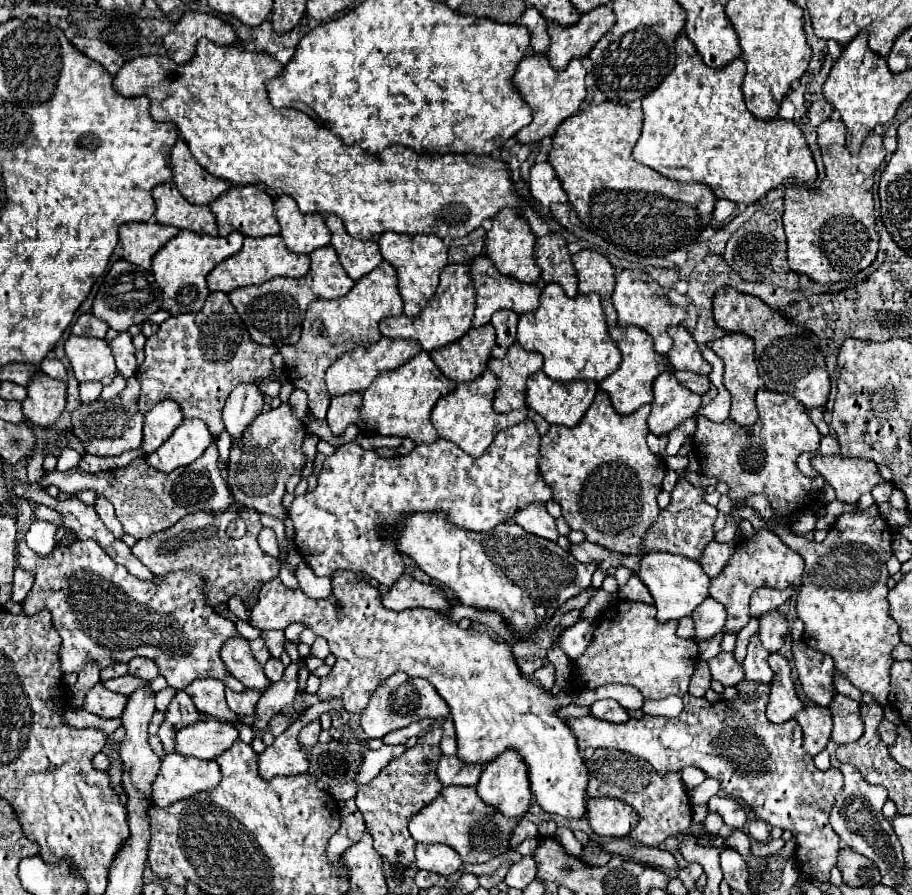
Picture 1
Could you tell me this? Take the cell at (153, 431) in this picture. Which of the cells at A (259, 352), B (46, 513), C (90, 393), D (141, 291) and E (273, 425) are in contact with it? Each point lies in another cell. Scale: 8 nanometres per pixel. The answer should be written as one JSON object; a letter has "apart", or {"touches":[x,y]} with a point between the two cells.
{"A":{"touches":[172,401]},"B":"apart","C":"apart","D":"apart","E":"apart"}

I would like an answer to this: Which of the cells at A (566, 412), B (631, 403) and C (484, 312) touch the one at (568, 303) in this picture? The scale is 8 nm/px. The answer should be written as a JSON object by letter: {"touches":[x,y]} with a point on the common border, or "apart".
{"A":{"touches":[566,382]},"B":{"touches":[620,353]},"C":{"touches":[538,304]}}

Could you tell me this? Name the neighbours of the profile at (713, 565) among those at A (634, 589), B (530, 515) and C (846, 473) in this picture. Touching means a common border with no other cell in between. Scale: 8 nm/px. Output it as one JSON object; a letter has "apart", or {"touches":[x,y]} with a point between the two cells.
{"A":"apart","B":"apart","C":"apart"}

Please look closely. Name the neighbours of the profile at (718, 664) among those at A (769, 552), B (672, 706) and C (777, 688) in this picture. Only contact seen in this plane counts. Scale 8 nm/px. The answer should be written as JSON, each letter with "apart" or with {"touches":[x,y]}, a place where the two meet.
{"A":{"touches":[714,656]},"B":"apart","C":"apart"}

